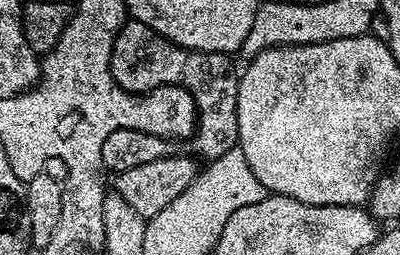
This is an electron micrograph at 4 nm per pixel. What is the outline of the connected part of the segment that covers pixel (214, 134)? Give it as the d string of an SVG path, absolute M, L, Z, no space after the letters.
M129 19L120 28L120 33L116 35L116 41L114 42L114 50L112 51L112 77L118 82L120 88L125 88L127 92L134 92L137 94L143 94L145 92L153 92L155 88L162 88L169 84L177 84L179 88L184 88L194 98L196 103L196 115L198 117L196 122L196 130L192 133L191 137L183 142L177 142L174 140L163 140L157 136L151 136L149 132L135 132L134 130L114 130L114 134L110 134L110 138L106 138L106 142L102 142L102 162L105 169L111 170L113 173L126 170L130 166L146 166L146 162L158 162L158 158L166 158L167 156L186 156L189 155L193 158L215 158L226 154L226 150L237 147L240 143L238 138L238 68L232 65L233 57L231 55L222 52L196 52L192 48L179 48L176 44L171 44L168 39L162 34L158 34L154 30L150 30L150 26L146 26L142 22Z

